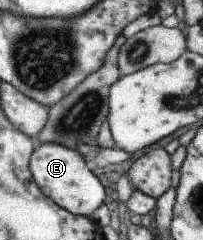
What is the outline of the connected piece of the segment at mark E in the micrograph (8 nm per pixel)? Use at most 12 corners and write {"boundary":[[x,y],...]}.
{"boundary":[[41,144],[37,184],[59,206],[92,217],[109,191],[74,148]]}

